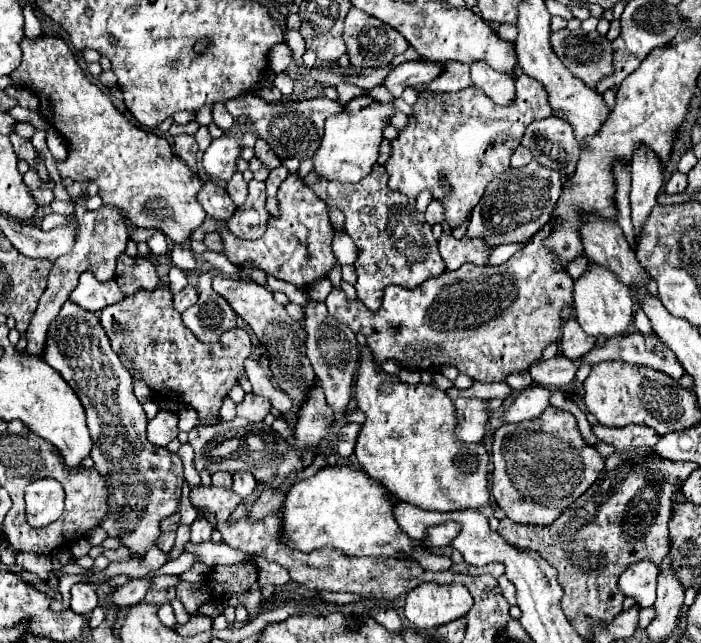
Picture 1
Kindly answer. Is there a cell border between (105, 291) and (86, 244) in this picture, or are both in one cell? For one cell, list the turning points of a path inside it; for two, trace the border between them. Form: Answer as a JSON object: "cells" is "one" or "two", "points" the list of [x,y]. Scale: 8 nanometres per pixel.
{"cells":"two","points":[[69,299],[70,292],[77,286],[81,273],[91,272],[100,282],[109,282],[115,279]]}

